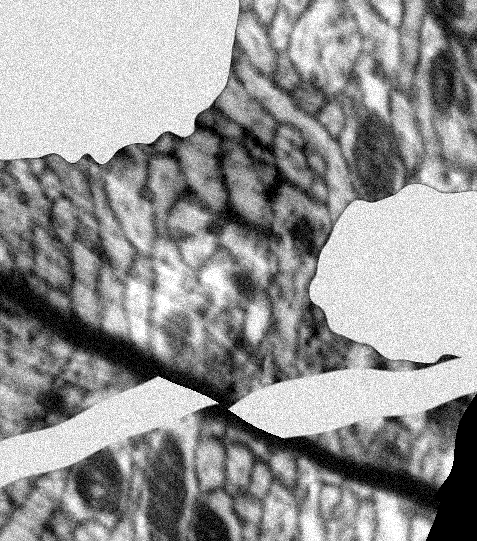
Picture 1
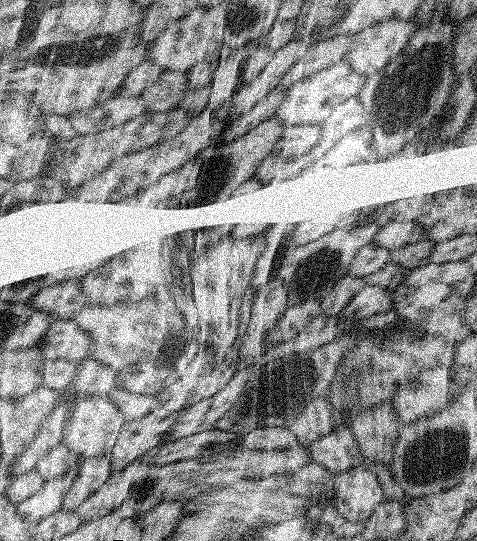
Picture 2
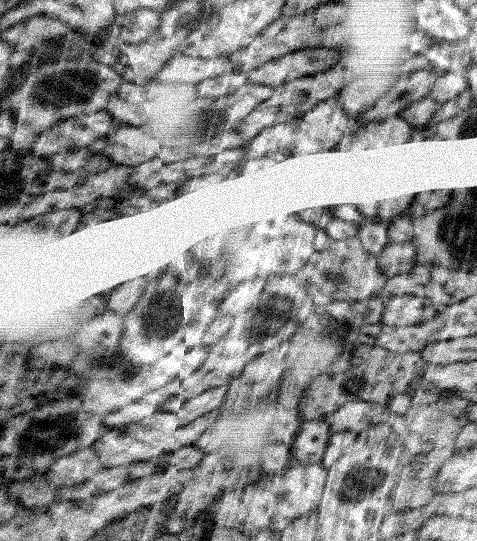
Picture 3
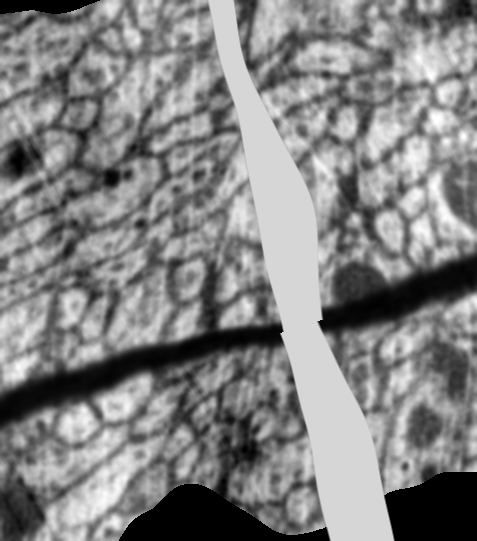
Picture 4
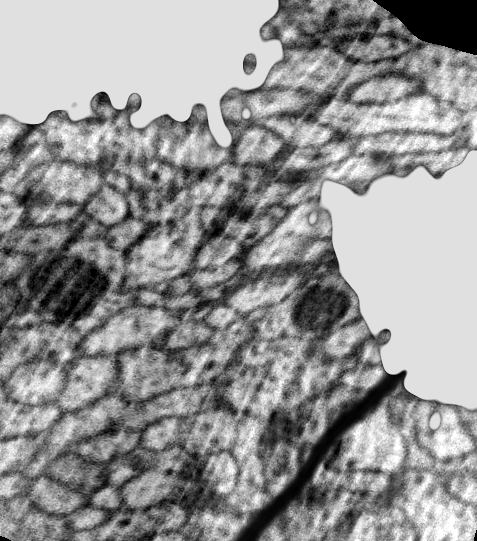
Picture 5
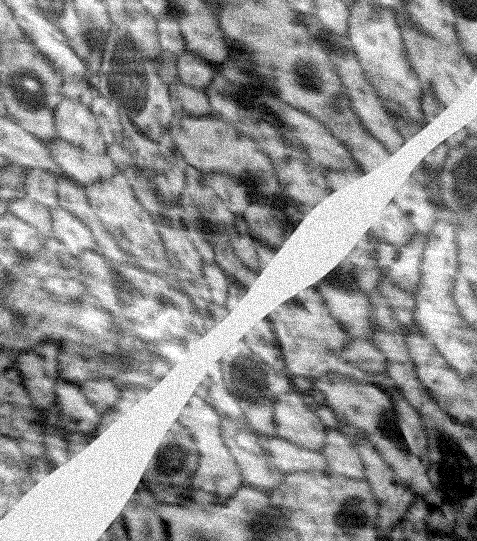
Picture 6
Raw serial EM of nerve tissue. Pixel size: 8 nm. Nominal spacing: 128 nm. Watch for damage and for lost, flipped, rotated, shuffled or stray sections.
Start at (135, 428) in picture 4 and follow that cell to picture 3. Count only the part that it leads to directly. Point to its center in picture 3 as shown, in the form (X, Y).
(202, 402)

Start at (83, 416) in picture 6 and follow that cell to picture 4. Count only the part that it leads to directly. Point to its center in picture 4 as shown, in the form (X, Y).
(399, 377)

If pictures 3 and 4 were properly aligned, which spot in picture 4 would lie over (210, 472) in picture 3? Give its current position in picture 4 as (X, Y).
(212, 448)

